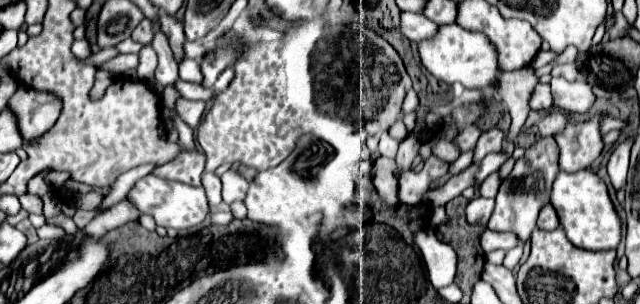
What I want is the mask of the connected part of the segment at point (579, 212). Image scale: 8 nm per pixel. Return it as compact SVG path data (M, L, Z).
M590 169L576 171L576 173L564 173L560 171L552 185L550 203L558 213L560 225L566 231L566 237L570 243L582 249L590 251L602 251L602 249L616 249L620 243L620 217L614 211L614 205L608 197L606 183Z

